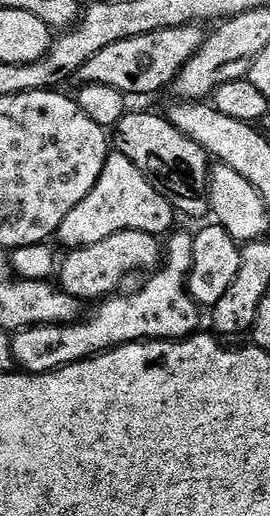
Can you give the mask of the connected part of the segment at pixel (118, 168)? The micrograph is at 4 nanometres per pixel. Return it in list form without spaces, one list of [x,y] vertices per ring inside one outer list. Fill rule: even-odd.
[[[116,150],[109,155],[94,190],[90,190],[90,194],[86,194],[86,198],[82,198],[66,218],[62,218],[62,226],[55,239],[61,240],[65,249],[71,250],[94,246],[94,242],[102,242],[102,238],[110,238],[110,234],[118,234],[122,230],[142,230],[160,238],[173,231],[175,220],[178,220],[178,213],[172,204],[158,194],[146,174],[142,174],[130,158]]]

